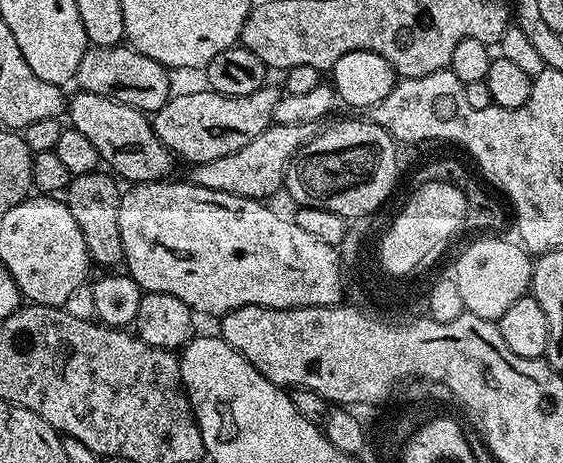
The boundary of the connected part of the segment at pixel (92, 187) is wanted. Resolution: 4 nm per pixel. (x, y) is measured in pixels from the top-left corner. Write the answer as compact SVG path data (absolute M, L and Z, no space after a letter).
M96 170L89 174L73 176L65 193L67 209L69 214L73 214L77 226L81 226L81 234L85 238L85 246L91 256L92 265L100 264L103 270L114 269L116 267L114 264L117 266L123 264L121 226L119 225L121 188L118 188L114 182L116 183L106 171Z

